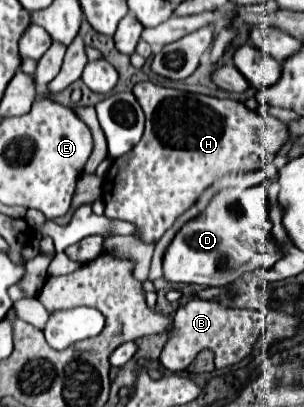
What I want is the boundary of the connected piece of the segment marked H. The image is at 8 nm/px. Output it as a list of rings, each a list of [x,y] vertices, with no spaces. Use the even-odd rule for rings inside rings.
[[[150,81],[136,83],[132,91],[146,115],[146,131],[132,155],[114,159],[102,185],[102,201],[106,205],[104,215],[110,219],[130,221],[140,233],[138,237],[146,243],[156,243],[174,221],[188,211],[200,195],[224,175],[252,173],[272,163],[278,151],[288,141],[288,127],[282,121],[272,121],[272,127],[258,111],[246,109],[242,103],[232,99],[216,99],[208,95],[194,95],[178,89],[154,85]]]

